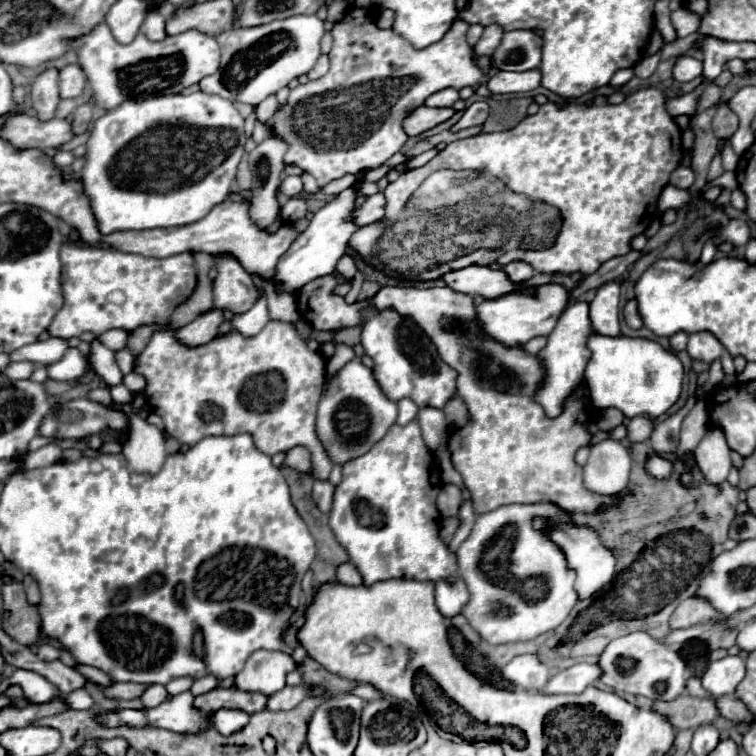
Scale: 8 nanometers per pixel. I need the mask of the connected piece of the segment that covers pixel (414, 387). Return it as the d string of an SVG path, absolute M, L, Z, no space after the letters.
M392 308L374 312L362 322L360 346L374 360L374 378L390 400L410 398L418 408L444 408L456 396L458 372L440 358L432 340L410 316L402 316Z

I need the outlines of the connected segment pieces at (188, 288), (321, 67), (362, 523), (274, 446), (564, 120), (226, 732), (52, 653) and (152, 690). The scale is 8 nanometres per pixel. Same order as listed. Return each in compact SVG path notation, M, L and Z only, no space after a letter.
M60 246L64 306L48 326L50 338L70 340L82 332L99 336L105 330L134 330L142 324L166 322L176 306L196 288L196 268L190 252L170 258L144 258L102 246Z
M320 54L320 58L316 60L316 66L308 72L308 78L316 80L316 78L322 78L326 72L328 72L328 56Z
M408 422L406 426L394 424L386 436L376 442L366 454L346 462L342 466L342 480L334 488L334 502L330 510L328 526L332 528L336 540L346 548L352 564L360 570L364 584L370 586L378 580L390 578L410 578L410 580L430 580L456 578L456 554L438 536L440 512L436 508L436 498L442 488L442 480L430 450L422 438L418 422Z
M270 320L254 338L228 332L224 336L216 336L208 342L208 346L198 346L196 350L184 350L172 334L174 330L156 332L144 352L136 358L134 368L148 380L146 402L154 414L160 414L168 436L186 446L194 446L206 436L234 436L250 432L256 446L268 456L286 452L294 446L306 446L312 452L314 478L328 480L332 462L316 436L316 408L326 384L326 362L318 352L308 350L306 342L296 334L292 324Z
M658 88L638 90L616 106L608 104L602 96L590 106L556 106L548 102L540 106L534 116L526 116L510 130L456 140L422 168L406 170L396 182L390 182L384 190L384 218L358 228L348 240L348 246L362 260L370 260L374 256L372 246L376 244L376 238L380 238L384 226L396 222L400 210L424 178L442 168L482 170L500 178L510 190L532 200L548 202L562 212L562 230L554 248L544 252L476 250L464 258L418 274L418 280L436 280L472 264L506 266L516 260L530 264L542 274L594 274L606 260L630 252L630 240L642 234L658 216L658 196L668 184L670 172L680 166L682 132L666 112L664 102L666 96Z
M218 710L218 712L212 716L214 728L216 728L222 736L230 736L230 734L240 732L240 730L248 724L248 720L250 720L250 716L244 714L242 710Z
M46 642L38 644L38 648L36 648L36 654L38 654L38 658L40 658L40 660L56 660L56 658L60 656L60 652L58 652L54 646L46 644Z
M152 684L152 686L148 686L146 692L140 696L140 700L142 700L142 704L144 704L146 708L154 708L154 706L158 706L160 702L164 702L166 698L168 698L168 692L166 692L166 688L164 688L162 684Z

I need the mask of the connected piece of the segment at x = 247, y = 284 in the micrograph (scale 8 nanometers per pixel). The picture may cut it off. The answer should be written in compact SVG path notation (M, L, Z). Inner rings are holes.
M218 256L216 272L218 274L214 278L212 310L230 310L234 314L240 314L246 312L258 300L258 288L234 256Z

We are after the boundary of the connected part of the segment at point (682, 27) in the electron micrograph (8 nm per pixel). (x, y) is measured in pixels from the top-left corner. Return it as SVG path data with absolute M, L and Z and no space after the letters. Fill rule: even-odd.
M682 6L682 8L674 10L670 14L670 22L676 28L678 38L684 38L688 34L694 34L700 28L700 16L694 10L690 10L688 6Z

